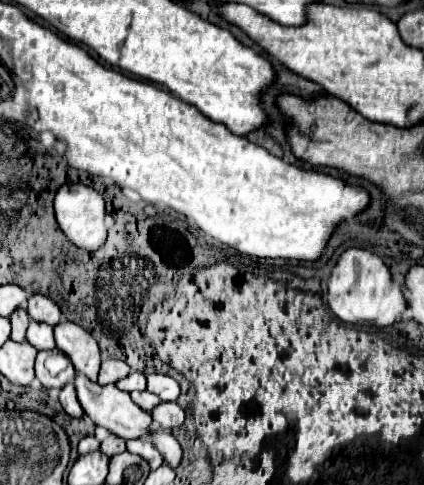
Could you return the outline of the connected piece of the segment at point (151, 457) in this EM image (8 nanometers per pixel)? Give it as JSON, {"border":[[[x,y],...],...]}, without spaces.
{"border":[[[129,439],[127,441],[127,451],[141,455],[151,469],[157,469],[163,465],[163,455],[157,451],[157,447],[151,443],[151,439]]]}

